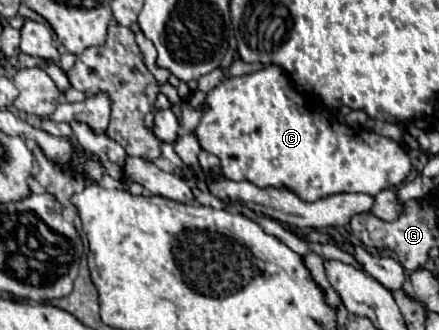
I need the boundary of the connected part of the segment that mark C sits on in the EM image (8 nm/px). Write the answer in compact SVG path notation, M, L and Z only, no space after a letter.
M269 66L267 70L259 70L259 72L253 72L253 74L239 76L239 78L225 78L219 86L215 86L211 92L207 92L207 96L205 96L205 112L203 112L203 118L201 118L199 126L195 128L195 136L199 138L199 146L203 150L207 150L209 154L215 154L221 160L221 174L225 178L235 180L235 182L247 180L247 182L251 182L251 184L255 184L259 188L285 188L285 190L295 192L305 202L313 202L313 200L319 200L319 198L325 198L325 196L331 196L331 194L341 194L341 192L375 196L377 192L381 192L381 188L397 188L397 186L401 186L407 180L407 176L411 174L411 168L413 168L407 152L401 148L399 142L395 142L391 138L385 138L381 134L375 134L375 132L353 130L351 126L345 126L345 124L341 124L337 120L333 122L333 118L327 112L323 112L319 106L313 106L313 102L309 102L307 98L299 96L297 92L291 92L289 80L287 80L287 76L285 76L281 66Z

